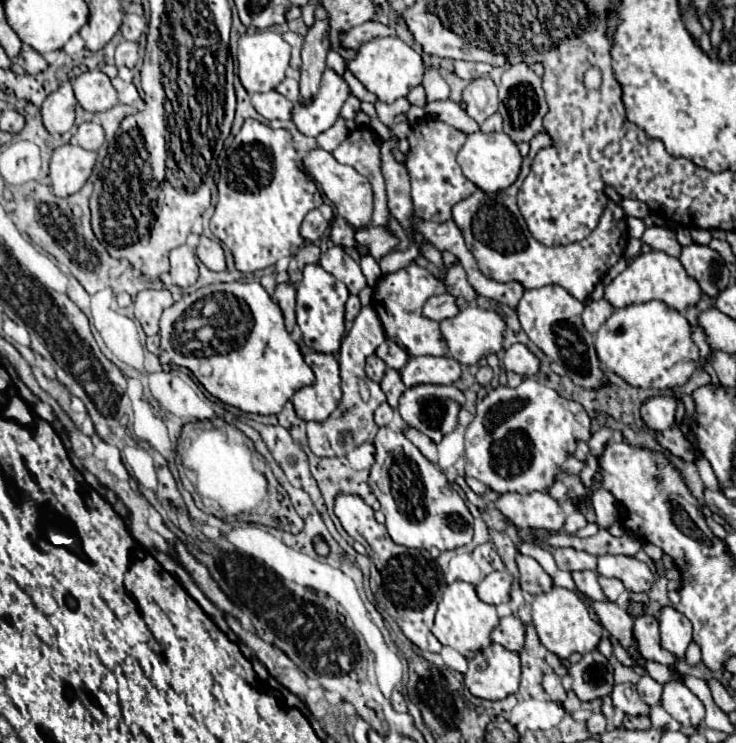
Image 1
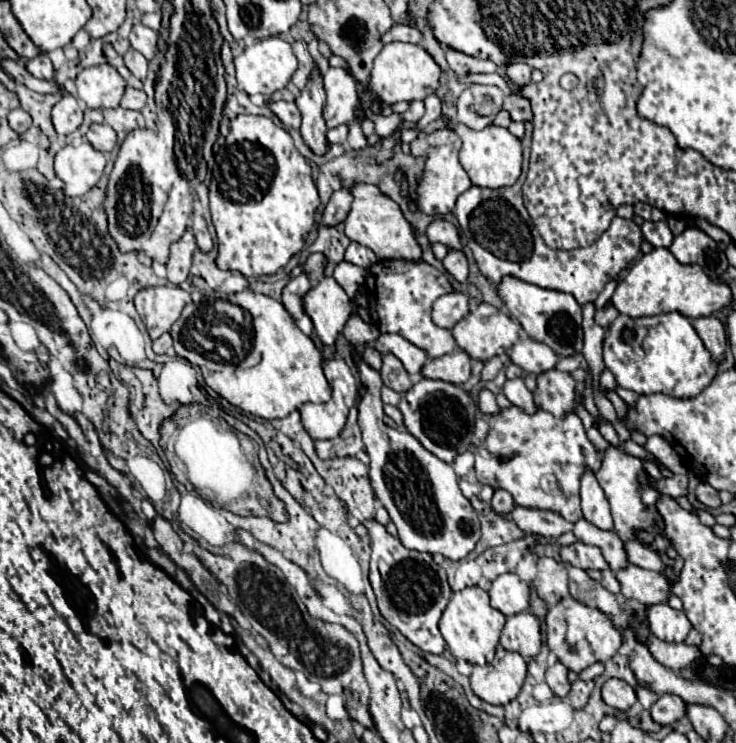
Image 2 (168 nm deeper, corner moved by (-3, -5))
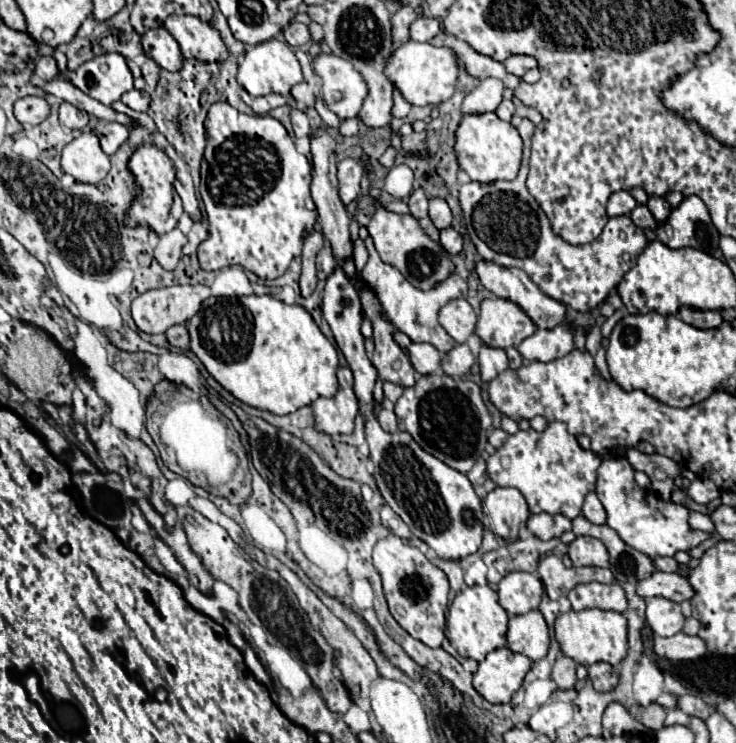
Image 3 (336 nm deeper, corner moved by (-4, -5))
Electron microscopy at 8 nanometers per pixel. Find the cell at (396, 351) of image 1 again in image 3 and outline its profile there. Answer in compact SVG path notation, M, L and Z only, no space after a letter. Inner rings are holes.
M411 344L405 350L409 354L409 360L411 360L415 372L419 372L423 376L439 372L439 368L441 368L441 354L431 344Z

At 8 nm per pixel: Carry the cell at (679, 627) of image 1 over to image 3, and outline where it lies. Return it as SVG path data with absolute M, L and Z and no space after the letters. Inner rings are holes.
M649 598L647 600L647 624L657 636L673 636L683 630L685 616L677 602L667 598Z

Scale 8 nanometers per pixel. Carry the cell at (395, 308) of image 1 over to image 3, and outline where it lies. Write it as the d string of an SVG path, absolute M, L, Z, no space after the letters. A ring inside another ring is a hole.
M371 238L365 240L365 248L369 250L369 260L367 260L367 264L365 264L361 276L363 276L365 284L367 284L367 286L375 292L375 296L377 296L377 300L379 300L379 304L381 304L381 316L383 316L383 320L391 322L397 330L405 332L413 342L427 342L427 344L433 344L441 354L449 352L457 342L455 342L455 340L443 330L443 326L437 322L437 312L439 312L439 308L441 308L445 302L449 302L449 300L453 300L453 298L463 298L463 296L467 296L467 282L465 282L461 276L451 274L451 276L447 276L447 280L439 282L435 288L419 290L419 288L415 288L411 282L407 282L407 280L403 278L403 274L401 274L395 266L385 264L385 262L379 258L379 254L377 254L377 250L375 250Z

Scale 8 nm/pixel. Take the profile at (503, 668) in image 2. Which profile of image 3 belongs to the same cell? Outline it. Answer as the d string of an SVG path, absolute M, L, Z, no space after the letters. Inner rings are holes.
M509 648L493 650L491 654L487 654L487 658L483 662L479 662L479 670L473 676L475 690L485 700L489 700L491 704L507 704L507 702L511 702L513 694L521 688L523 678L529 672L529 668L531 668L531 660L527 656L517 654L517 652L511 652Z

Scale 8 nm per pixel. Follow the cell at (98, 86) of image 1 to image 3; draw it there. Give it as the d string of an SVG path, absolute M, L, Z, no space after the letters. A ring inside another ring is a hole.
M103 54L81 64L71 82L105 106L117 102L123 92L133 90L133 76L121 54Z

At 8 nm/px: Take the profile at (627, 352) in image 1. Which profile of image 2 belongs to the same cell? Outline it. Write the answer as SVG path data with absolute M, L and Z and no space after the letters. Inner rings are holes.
M680 312L670 314L656 314L656 316L644 316L644 318L630 318L626 314L620 314L610 324L610 334L604 340L604 364L612 370L616 382L622 388L634 390L636 394L668 394L674 398L694 398L698 396L716 376L718 364L712 360L710 352L704 348L700 336L694 332L688 318L684 318Z

